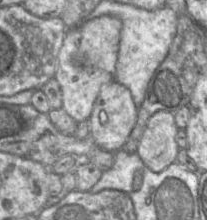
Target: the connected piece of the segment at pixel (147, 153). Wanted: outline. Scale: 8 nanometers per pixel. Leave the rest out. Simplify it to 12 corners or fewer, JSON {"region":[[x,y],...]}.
{"region":[[172,113],[149,118],[137,154],[159,173],[176,162]]}

